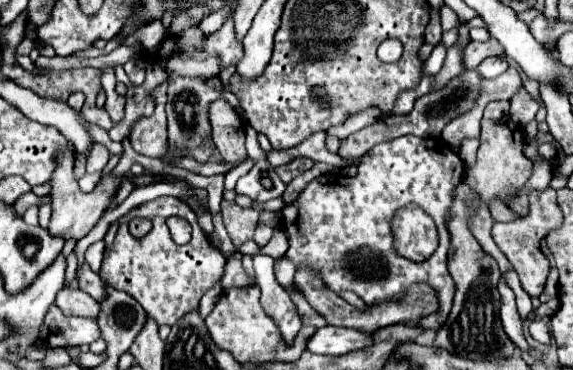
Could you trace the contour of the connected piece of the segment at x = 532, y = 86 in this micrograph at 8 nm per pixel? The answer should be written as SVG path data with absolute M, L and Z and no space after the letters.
M516 66L516 70L522 74L522 84L524 84L524 88L530 92L530 96L534 96L534 100L538 100L538 102L542 104L542 100L540 100L540 92L538 92L538 82L536 82L536 80L532 80L532 78L528 78L528 76L524 74L524 70L522 70L522 68L518 68L518 66Z

